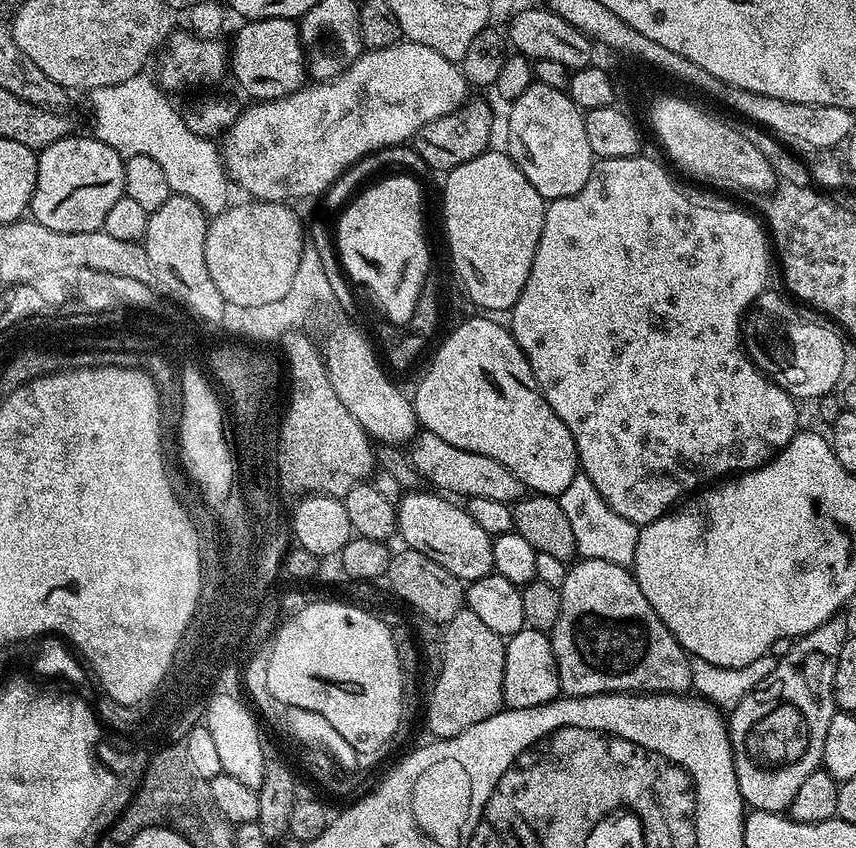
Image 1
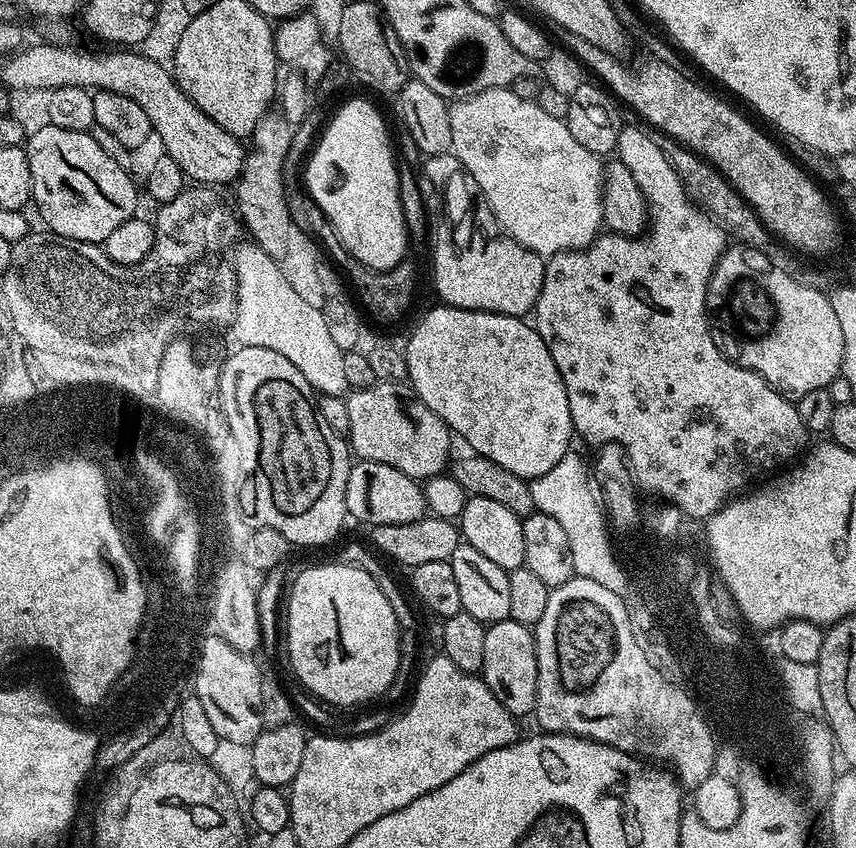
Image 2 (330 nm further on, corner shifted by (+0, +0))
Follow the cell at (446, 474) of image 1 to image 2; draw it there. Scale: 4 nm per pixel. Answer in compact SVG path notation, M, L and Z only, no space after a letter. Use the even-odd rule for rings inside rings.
M381 380L374 385L349 391L346 399L350 410L350 430L346 434L346 440L351 451L359 459L394 466L394 470L402 470L402 474L406 474L417 482L426 481L431 476L441 475L449 467L450 457L448 458L448 455L452 452L453 433L448 425L442 422L442 418L438 418L438 414L430 410L430 406L417 400L416 393L407 383Z

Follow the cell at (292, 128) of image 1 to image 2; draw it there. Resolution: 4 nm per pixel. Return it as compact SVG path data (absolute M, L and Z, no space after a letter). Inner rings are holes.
M495 88L494 90L482 90L476 96L467 96L464 100L457 100L448 109L450 114L450 138L452 139L451 153L460 160L460 164L480 184L480 193L484 201L488 203L488 209L494 214L494 218L500 223L501 232L506 233L512 240L517 240L522 246L526 246L531 252L545 258L556 256L560 252L573 252L576 248L584 248L601 235L604 224L604 169L601 157L590 154L586 146L578 146L574 134L570 134L567 123L552 115L546 114L537 101L518 98L511 88Z

